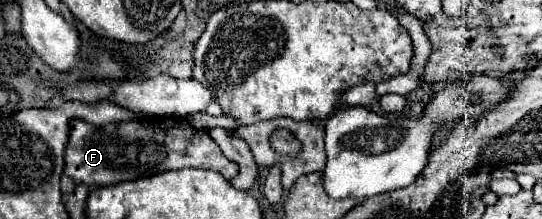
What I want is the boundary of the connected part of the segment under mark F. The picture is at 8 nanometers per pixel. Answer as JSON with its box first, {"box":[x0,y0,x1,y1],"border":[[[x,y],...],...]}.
{"box":[64,119,238,185],"border":[[[70,119],[68,145],[64,151],[64,173],[74,183],[84,185],[114,185],[130,179],[142,179],[170,169],[200,167],[222,173],[224,179],[238,175],[238,165],[230,161],[206,129],[182,125],[152,125],[152,121],[120,121],[106,125],[92,125],[82,119]]]}

